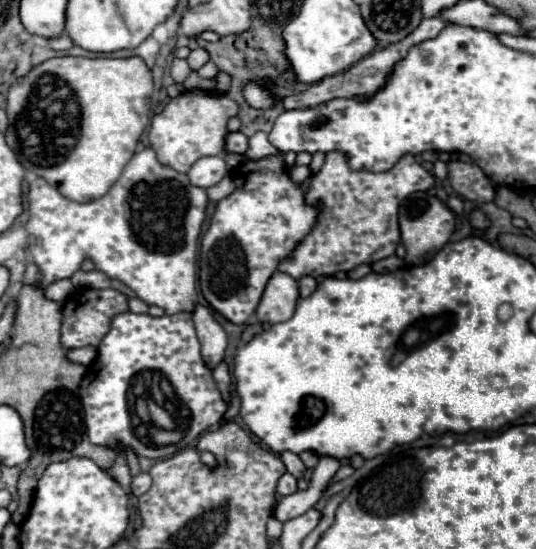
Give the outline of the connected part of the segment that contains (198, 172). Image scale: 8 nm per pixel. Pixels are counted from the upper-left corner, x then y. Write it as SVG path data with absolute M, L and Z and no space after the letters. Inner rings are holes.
M203 157L191 167L187 175L193 185L207 189L207 187L217 185L227 175L227 165L223 157Z

